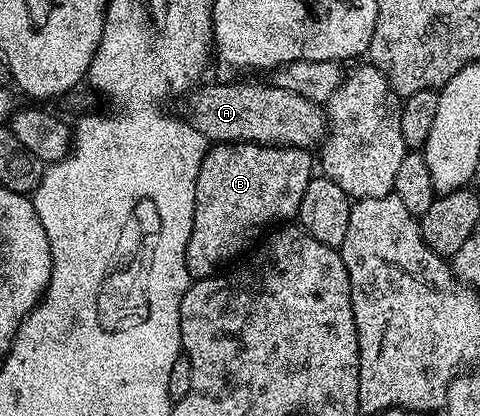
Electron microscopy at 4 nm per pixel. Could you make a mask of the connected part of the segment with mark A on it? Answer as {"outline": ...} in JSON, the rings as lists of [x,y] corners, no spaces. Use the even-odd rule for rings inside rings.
{"outline":[[[220,82],[217,86],[200,84],[187,95],[186,117],[198,132],[202,132],[209,143],[254,142],[260,145],[296,146],[309,149],[317,145],[327,133],[327,115],[321,105],[306,100],[296,92],[289,92],[275,84],[254,84],[252,82]]]}

